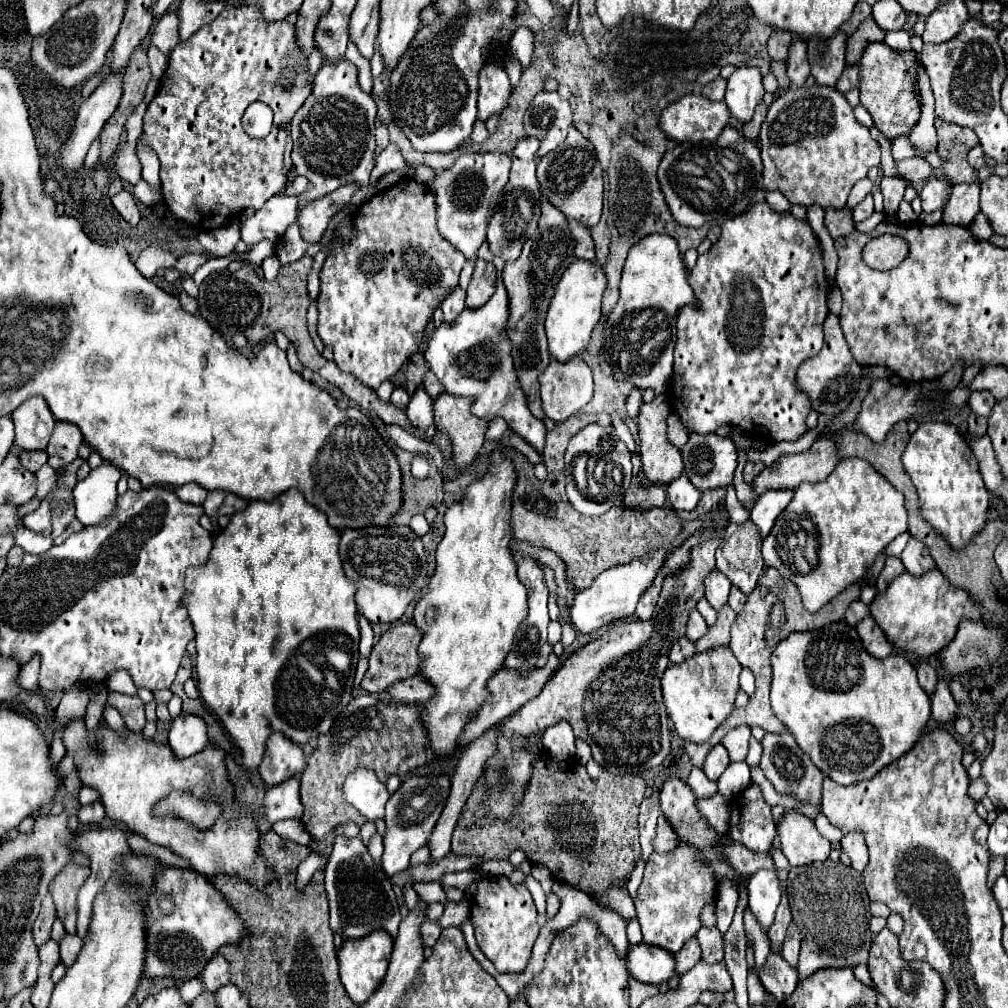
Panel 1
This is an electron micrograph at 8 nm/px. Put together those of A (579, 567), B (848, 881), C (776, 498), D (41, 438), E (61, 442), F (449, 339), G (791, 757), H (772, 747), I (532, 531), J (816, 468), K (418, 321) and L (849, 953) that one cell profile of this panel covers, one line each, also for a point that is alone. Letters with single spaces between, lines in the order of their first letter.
A I
B L
C
D
E
F
G H
J
K

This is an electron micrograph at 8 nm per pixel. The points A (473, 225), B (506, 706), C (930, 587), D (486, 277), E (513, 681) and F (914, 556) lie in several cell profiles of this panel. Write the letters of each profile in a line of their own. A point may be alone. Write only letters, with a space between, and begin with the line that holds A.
A
B E
C
D
F

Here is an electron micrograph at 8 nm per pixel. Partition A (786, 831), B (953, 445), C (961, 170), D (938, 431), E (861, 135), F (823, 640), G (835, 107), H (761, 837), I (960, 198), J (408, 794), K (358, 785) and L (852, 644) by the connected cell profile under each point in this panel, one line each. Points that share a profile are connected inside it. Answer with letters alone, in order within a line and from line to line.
A
B D
C
E G
F L
H
I
J
K

